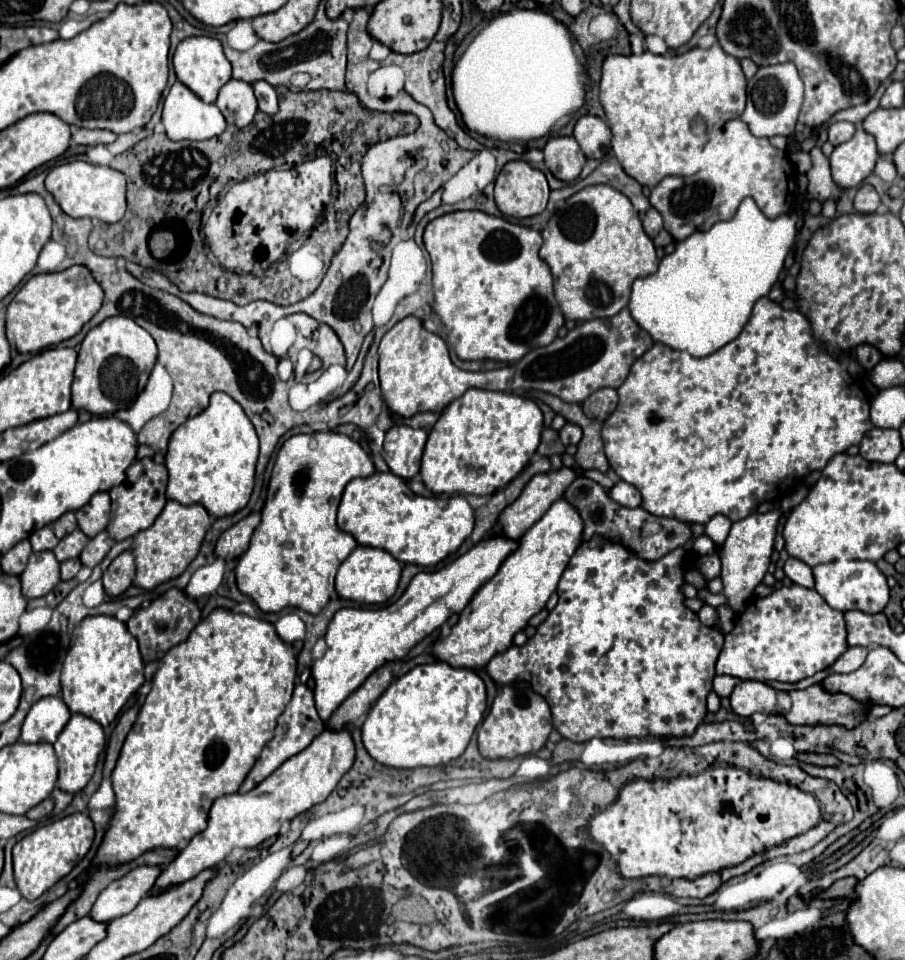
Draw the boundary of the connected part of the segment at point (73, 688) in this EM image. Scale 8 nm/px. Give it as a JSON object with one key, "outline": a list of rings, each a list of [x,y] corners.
{"outline":[[[89,616],[79,622],[73,632],[69,652],[65,656],[61,670],[61,698],[73,714],[83,714],[97,720],[101,726],[109,726],[129,698],[143,686],[143,660],[137,648],[137,640],[127,632],[127,626],[115,616]]]}

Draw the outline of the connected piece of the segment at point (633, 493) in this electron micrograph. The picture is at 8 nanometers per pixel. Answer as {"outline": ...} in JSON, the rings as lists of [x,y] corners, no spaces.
{"outline":[[[617,482],[611,490],[609,490],[609,496],[615,500],[615,502],[619,502],[619,504],[623,504],[623,506],[627,506],[627,508],[637,508],[637,506],[641,506],[641,496],[639,496],[639,492],[637,492],[637,488],[635,486],[631,486],[631,484],[627,484],[627,482]]]}

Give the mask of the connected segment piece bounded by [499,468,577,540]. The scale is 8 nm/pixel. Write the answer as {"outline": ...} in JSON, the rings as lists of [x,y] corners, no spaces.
{"outline":[[[569,468],[535,476],[531,484],[527,484],[527,488],[521,492],[519,500],[515,500],[515,504],[511,504],[511,508],[499,516],[503,534],[507,538],[519,540],[549,510],[549,506],[563,496],[567,484],[571,484],[575,478],[577,474]]]}

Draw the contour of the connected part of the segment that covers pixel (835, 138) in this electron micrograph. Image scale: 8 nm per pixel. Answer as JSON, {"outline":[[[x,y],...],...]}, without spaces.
{"outline":[[[835,122],[827,130],[828,141],[833,146],[839,146],[839,144],[847,142],[853,136],[853,132],[855,132],[855,124],[851,124],[851,122]]]}

